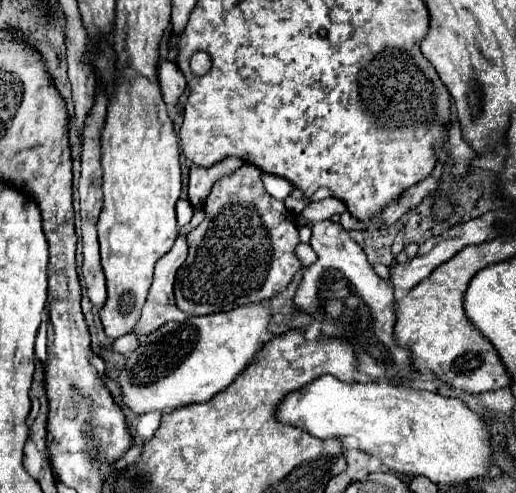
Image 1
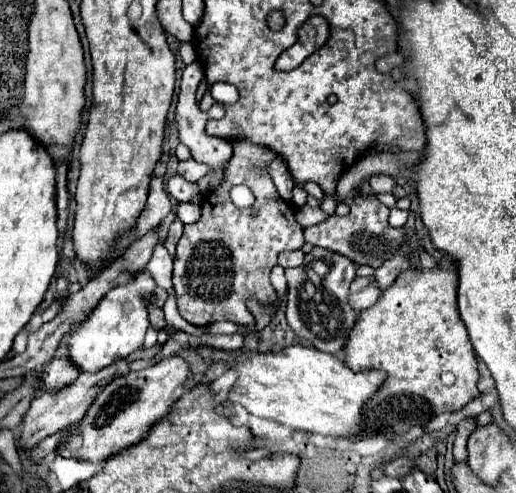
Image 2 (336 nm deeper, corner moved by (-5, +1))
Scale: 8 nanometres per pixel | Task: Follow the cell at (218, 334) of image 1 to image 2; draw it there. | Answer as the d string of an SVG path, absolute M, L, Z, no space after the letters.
M180 355L160 359L142 371L130 371L124 377L116 377L94 399L86 417L80 421L80 433L72 435L56 449L56 453L84 461L104 461L118 451L126 451L128 447L140 443L140 439L148 435L150 425L158 423L158 419L164 419L164 413L172 411L176 399L182 397L188 377L190 365Z

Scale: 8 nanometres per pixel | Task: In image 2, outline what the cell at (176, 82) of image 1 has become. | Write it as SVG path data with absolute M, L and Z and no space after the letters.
M195 61L186 66L184 75L182 75L182 83L180 83L180 95L178 95L176 119L174 119L174 121L176 121L176 127L178 127L180 143L184 143L186 147L190 147L192 159L202 161L202 163L208 163L208 165L214 169L210 175L206 175L206 177L202 177L202 179L198 181L200 189L206 193L206 191L210 191L210 189L214 189L214 187L218 187L218 185L222 183L222 165L224 165L226 161L230 161L230 157L232 157L232 145L230 145L230 141L220 139L220 137L210 137L210 135L206 135L206 131L204 131L206 121L208 121L208 119L221 119L225 115L225 109L217 103L209 110L209 116L208 112L200 111L198 101L196 101L196 89L198 89L198 85L200 85L202 79L204 79L204 73L202 73L202 65L200 65L199 61Z

